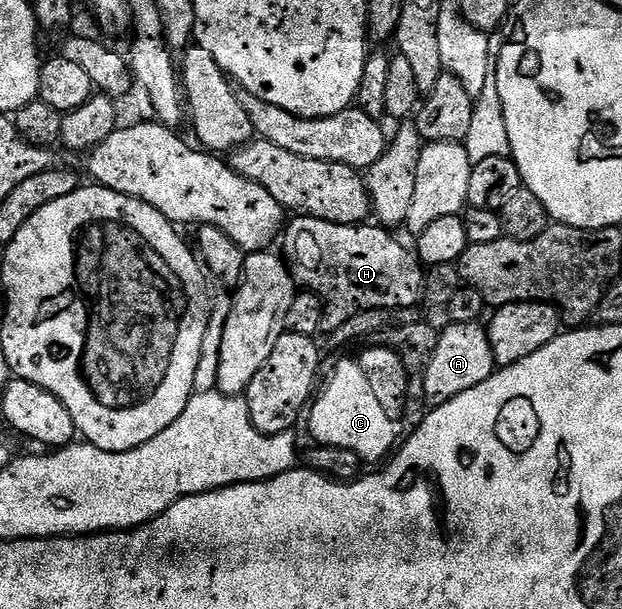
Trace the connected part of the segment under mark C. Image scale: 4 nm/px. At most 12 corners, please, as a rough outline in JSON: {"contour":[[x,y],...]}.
{"contour":[[343,359],[308,412],[311,436],[365,463],[396,442],[383,406]]}

